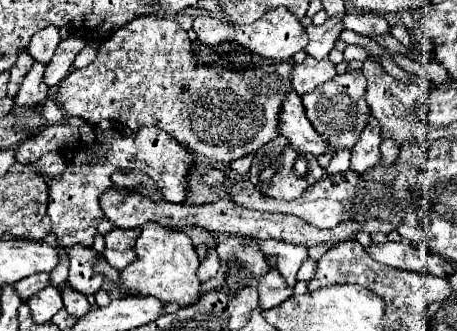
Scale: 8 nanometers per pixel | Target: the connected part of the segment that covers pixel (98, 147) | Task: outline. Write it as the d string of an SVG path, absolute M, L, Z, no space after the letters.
M70 117L60 125L50 125L40 135L24 141L16 149L16 159L20 163L30 163L48 151L60 151L68 165L60 181L48 181L48 217L52 219L52 233L58 237L58 245L66 249L76 243L92 247L96 225L104 217L98 197L104 189L112 187L110 175L116 169L144 171L158 183L166 201L182 203L186 197L186 173L194 163L188 151L160 129L142 129L134 135L124 135L118 129L100 129L78 117Z

